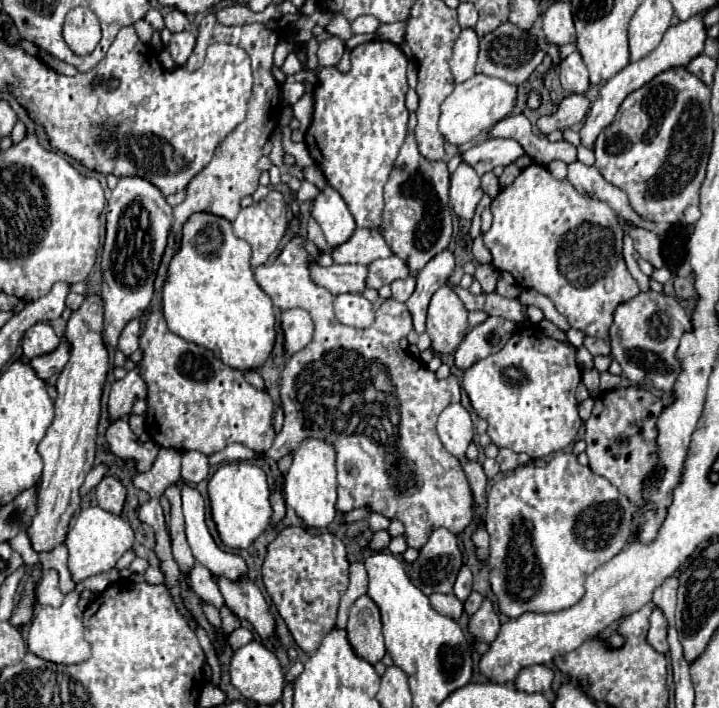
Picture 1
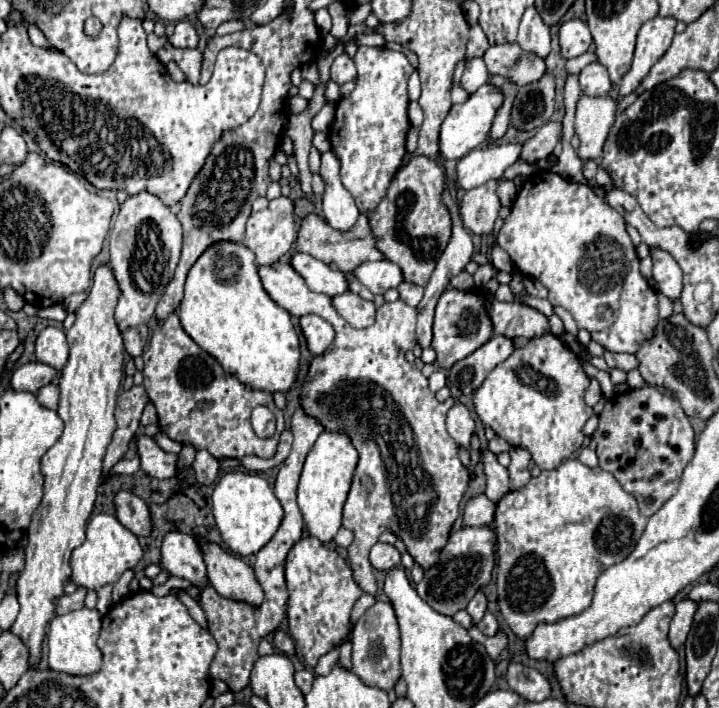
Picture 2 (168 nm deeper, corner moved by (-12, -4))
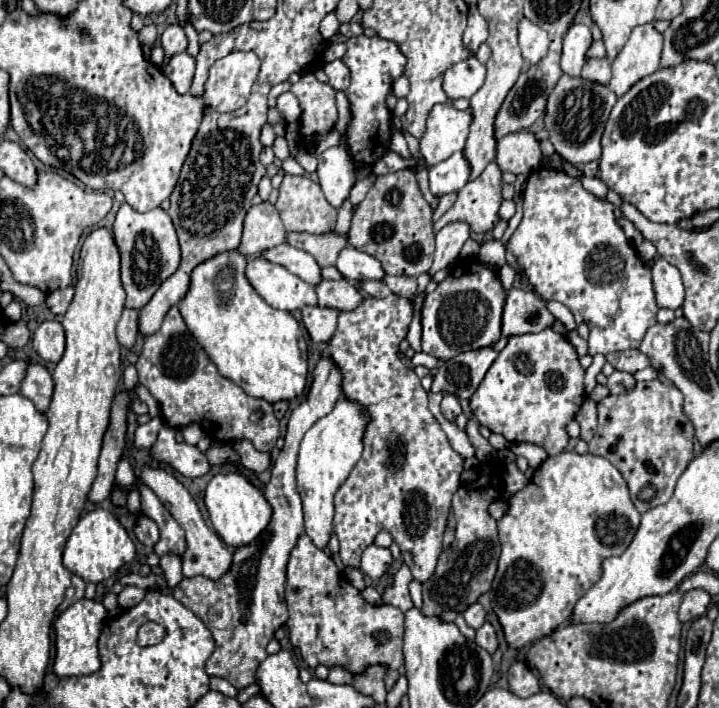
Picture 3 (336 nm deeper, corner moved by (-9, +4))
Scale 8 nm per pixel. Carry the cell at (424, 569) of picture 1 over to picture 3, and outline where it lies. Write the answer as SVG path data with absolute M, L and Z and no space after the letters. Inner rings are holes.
M483 464L477 470L477 480L463 484L453 496L453 512L455 512L455 540L449 548L445 548L439 556L435 574L423 582L423 614L439 616L447 610L463 612L469 604L473 604L483 592L491 588L497 560L499 560L499 538L497 538L497 522L489 516L487 506L497 498L501 488L501 470Z

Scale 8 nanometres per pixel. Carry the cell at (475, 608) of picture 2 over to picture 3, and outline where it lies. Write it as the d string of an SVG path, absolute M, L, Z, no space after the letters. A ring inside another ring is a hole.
M477 602L477 604L471 604L465 612L463 612L463 616L465 616L465 620L467 620L467 624L471 626L471 628L479 628L483 622L485 622L485 610L483 610L483 606Z

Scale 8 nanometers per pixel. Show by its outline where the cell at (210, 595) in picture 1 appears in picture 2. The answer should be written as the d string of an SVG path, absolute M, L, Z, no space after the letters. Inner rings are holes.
M168 532L162 540L162 566L178 578L190 580L194 586L208 584L202 552L196 540L184 532Z

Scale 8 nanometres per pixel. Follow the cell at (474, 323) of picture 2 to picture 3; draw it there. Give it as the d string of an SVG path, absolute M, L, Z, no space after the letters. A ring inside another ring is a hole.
M479 260L457 264L437 290L425 296L421 312L423 352L439 360L451 360L467 350L493 346L501 336L503 302L505 290L491 266L483 266Z

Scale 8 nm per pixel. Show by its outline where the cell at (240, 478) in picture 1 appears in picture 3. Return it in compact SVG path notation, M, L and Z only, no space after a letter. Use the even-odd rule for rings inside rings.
M229 472L229 474L215 474L205 490L205 506L209 510L209 518L213 522L215 532L223 538L223 542L231 548L245 546L253 542L269 524L273 508L265 500L261 488L257 488L249 478Z

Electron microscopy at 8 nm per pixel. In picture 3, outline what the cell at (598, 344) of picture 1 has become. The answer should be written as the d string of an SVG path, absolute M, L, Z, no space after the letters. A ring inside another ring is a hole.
M623 350L623 352L609 352L607 354L607 362L613 364L615 370L623 370L623 372L637 372L649 366L649 358L645 354L641 354L639 350Z

